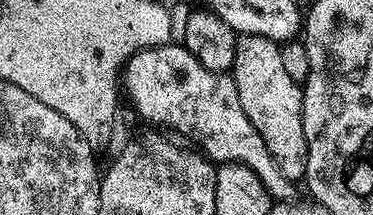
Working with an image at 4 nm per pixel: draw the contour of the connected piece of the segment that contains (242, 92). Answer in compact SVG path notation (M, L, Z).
M238 34L231 74L239 89L239 105L243 105L247 121L251 121L259 137L263 137L263 145L267 145L271 161L279 165L279 173L294 181L304 180L307 169L307 133L303 133L303 87L291 81L287 74L278 40L262 35Z

